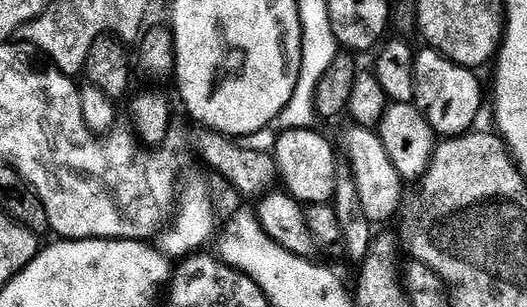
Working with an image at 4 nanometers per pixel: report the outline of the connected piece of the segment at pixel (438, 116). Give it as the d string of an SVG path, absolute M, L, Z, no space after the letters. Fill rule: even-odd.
M424 48L415 55L416 81L415 106L426 116L430 128L445 139L459 138L473 129L476 117L480 114L480 105L484 102L484 94L480 91L480 82L467 66L459 66L437 50Z

